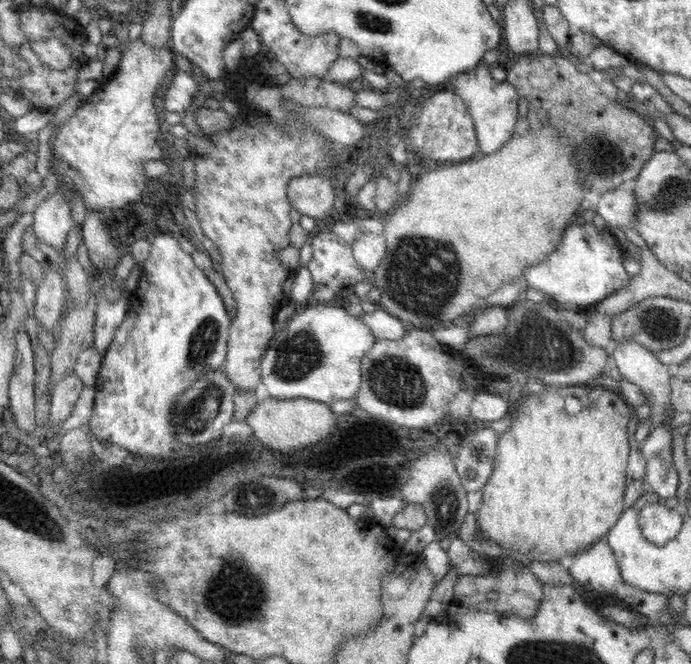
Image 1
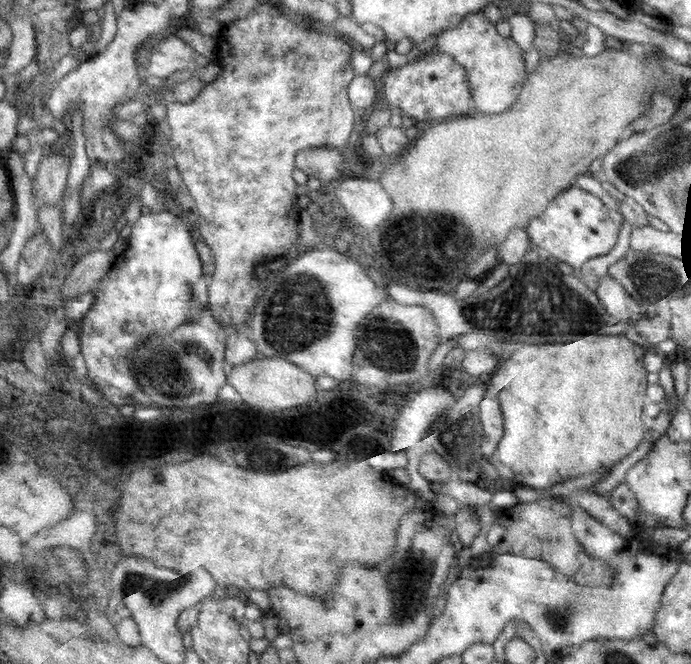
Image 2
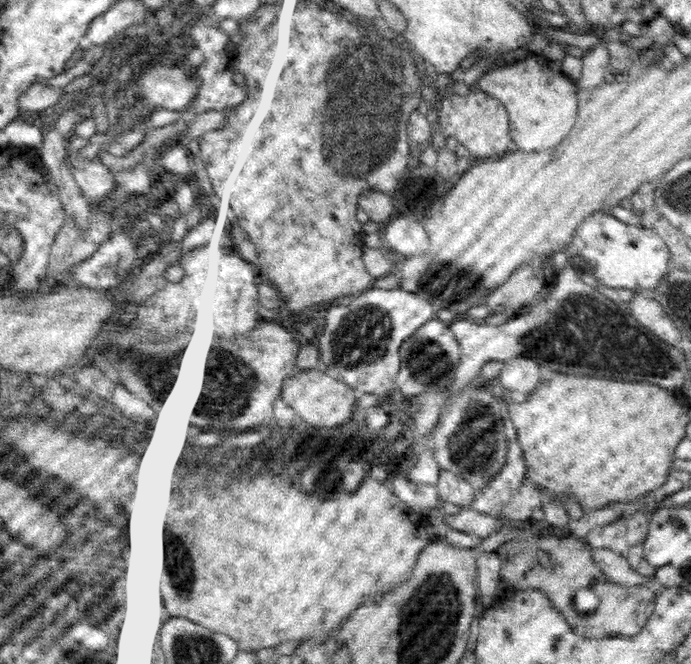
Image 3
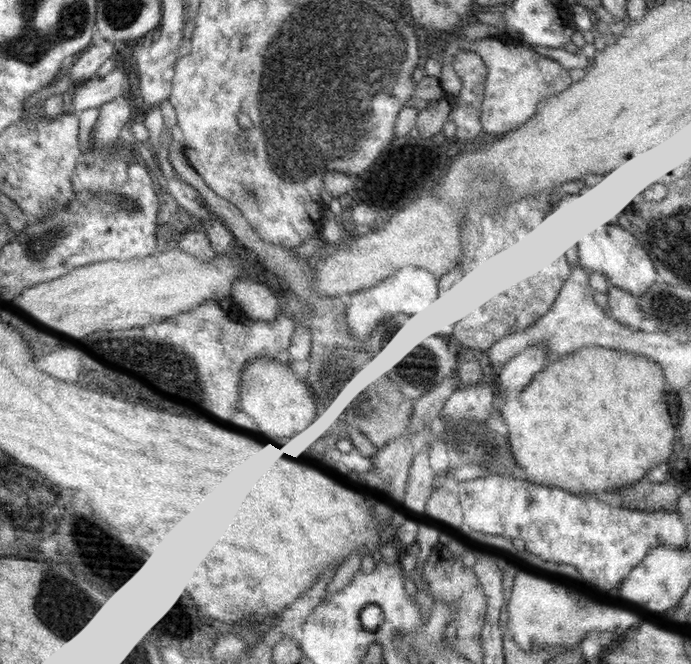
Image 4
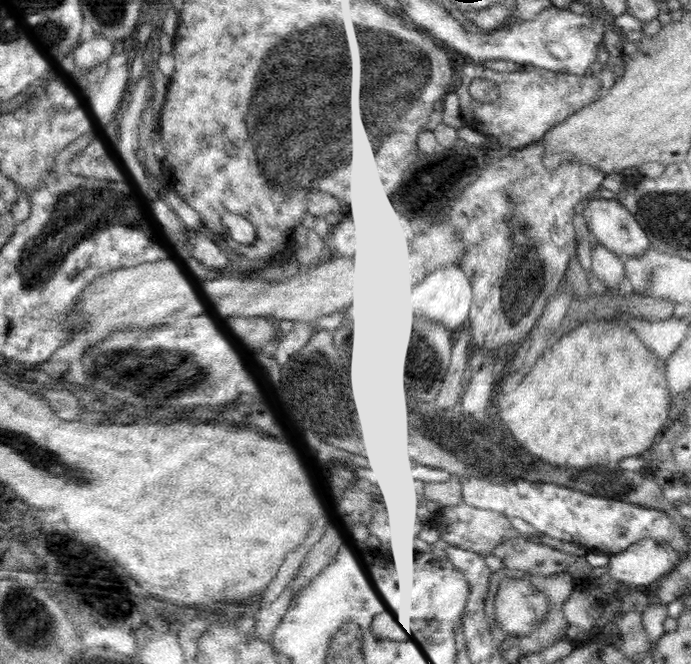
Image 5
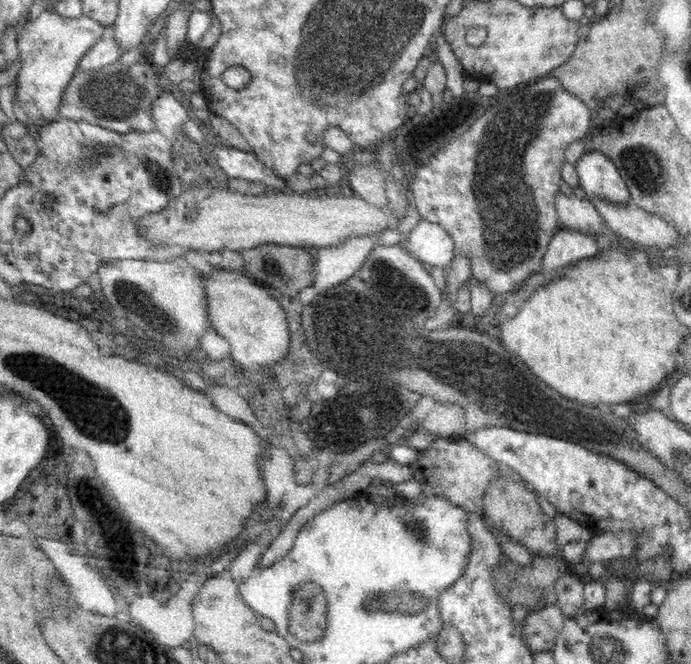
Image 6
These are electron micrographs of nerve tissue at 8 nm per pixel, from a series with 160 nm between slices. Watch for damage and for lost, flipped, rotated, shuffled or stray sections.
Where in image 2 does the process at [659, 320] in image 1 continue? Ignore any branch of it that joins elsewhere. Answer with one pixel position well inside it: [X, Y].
[656, 280]

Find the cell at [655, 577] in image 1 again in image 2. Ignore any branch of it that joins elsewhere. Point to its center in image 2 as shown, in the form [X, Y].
[663, 479]

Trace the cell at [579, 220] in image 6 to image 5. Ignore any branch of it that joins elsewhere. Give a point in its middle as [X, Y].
[605, 265]

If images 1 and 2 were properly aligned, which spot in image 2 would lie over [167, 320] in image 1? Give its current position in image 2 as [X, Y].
[149, 284]

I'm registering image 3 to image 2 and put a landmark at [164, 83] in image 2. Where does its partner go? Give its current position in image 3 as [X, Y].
[201, 112]

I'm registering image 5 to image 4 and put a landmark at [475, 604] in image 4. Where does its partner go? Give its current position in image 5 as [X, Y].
[459, 599]

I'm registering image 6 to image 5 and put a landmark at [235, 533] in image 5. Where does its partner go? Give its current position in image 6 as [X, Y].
[217, 498]

